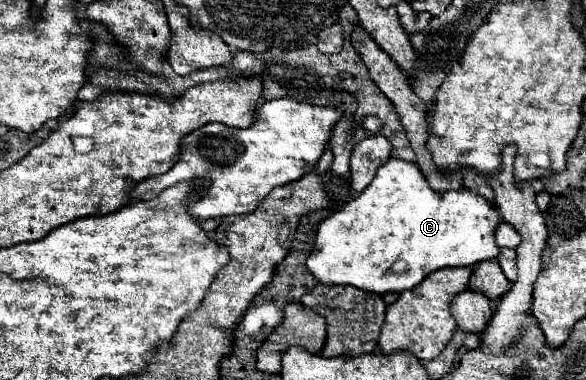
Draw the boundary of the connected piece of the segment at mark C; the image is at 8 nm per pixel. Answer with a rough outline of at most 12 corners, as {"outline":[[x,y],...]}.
{"outline":[[390,158],[306,268],[374,294],[492,260],[498,212]]}

